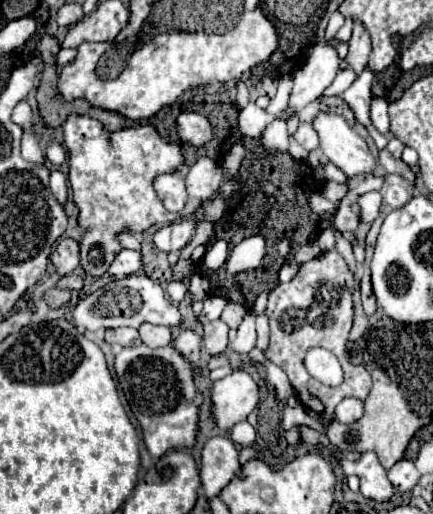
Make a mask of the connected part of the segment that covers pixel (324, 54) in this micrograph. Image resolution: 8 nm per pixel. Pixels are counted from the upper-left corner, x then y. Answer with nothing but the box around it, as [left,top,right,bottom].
[285,41,339,115]

